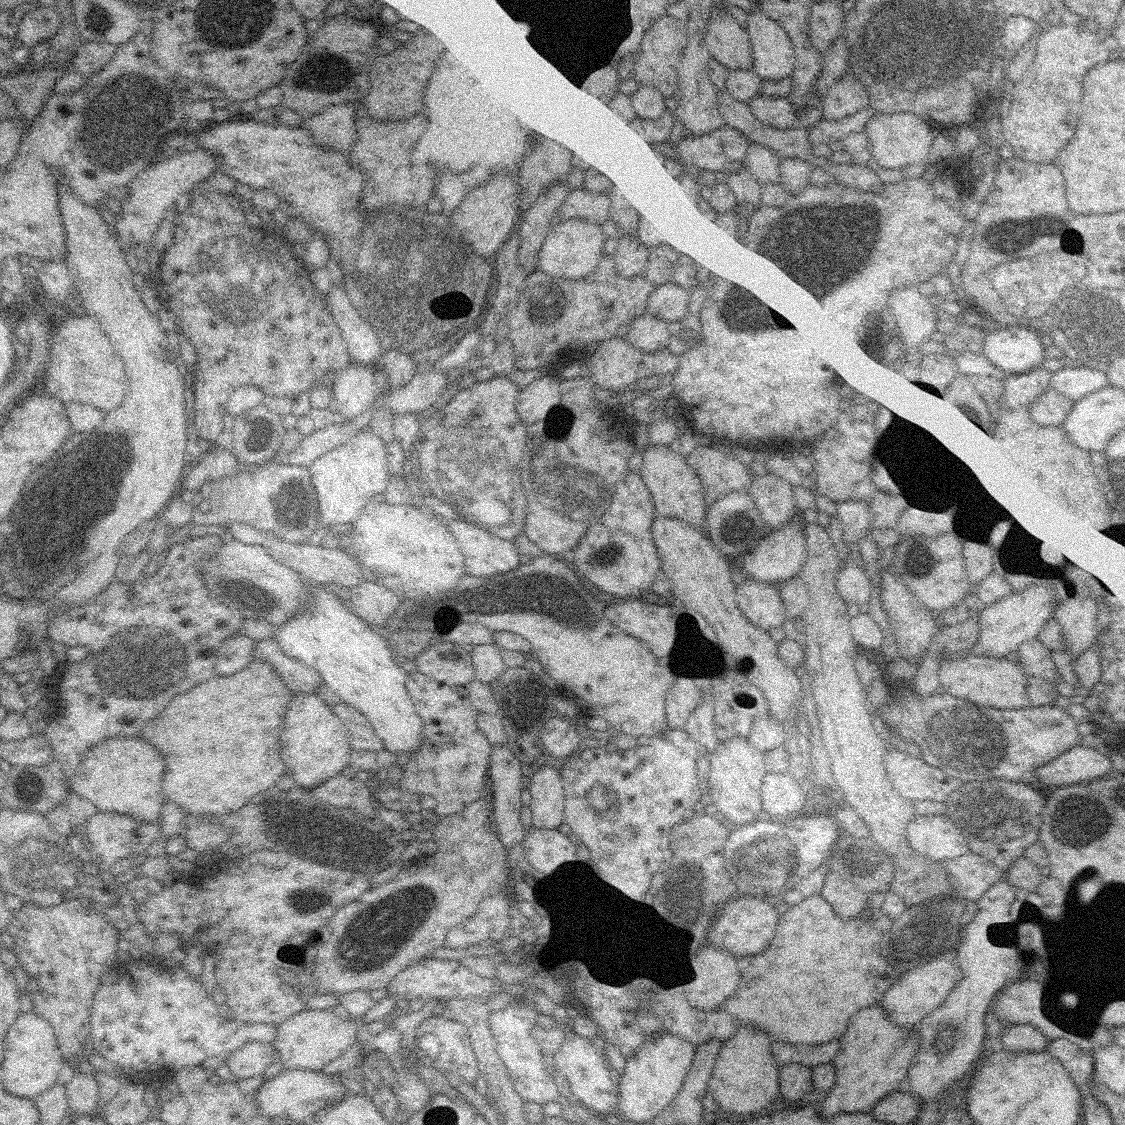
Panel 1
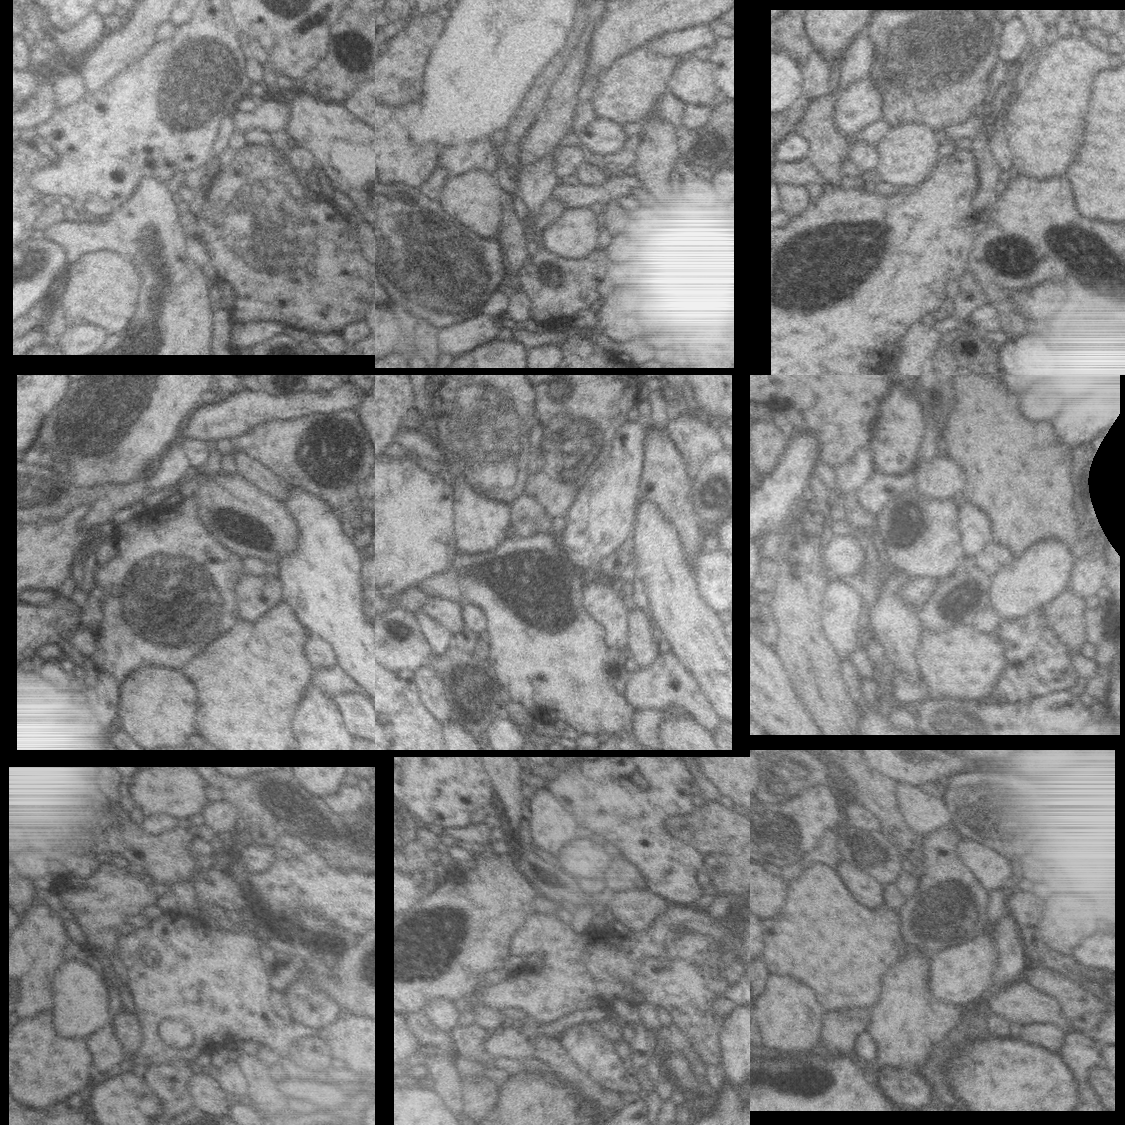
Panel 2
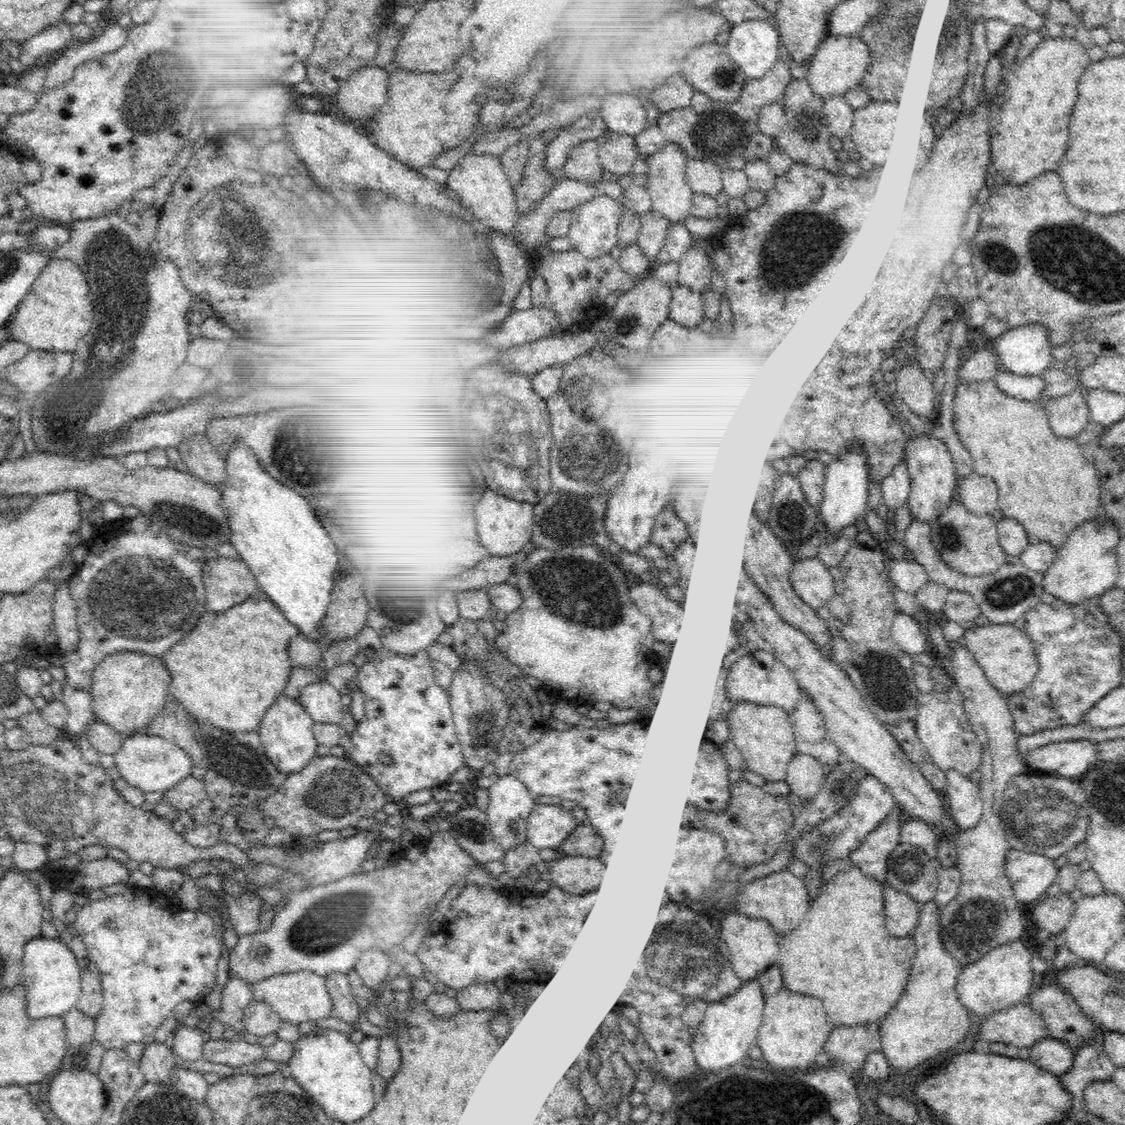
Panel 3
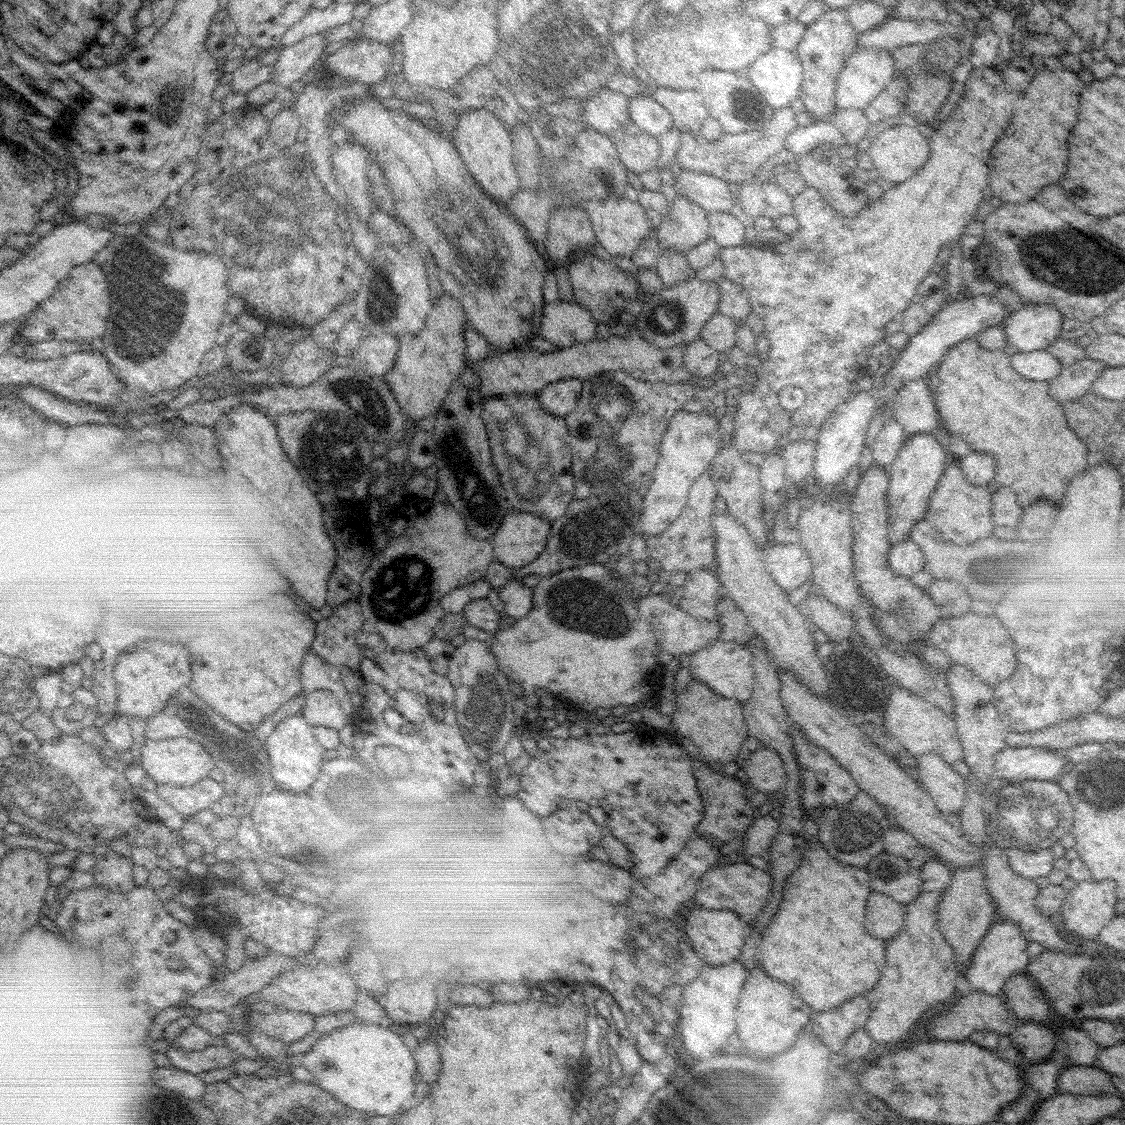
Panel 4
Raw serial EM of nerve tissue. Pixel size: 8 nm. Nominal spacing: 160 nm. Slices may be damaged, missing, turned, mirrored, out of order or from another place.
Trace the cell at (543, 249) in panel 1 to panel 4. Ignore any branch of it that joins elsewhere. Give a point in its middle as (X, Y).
(616, 227)

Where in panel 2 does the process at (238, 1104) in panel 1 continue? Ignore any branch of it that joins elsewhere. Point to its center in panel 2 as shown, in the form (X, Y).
(266, 1097)

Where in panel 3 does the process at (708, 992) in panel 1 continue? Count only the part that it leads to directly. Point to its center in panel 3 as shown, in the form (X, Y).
(753, 946)

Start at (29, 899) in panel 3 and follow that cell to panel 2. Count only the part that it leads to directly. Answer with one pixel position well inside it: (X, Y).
(34, 950)

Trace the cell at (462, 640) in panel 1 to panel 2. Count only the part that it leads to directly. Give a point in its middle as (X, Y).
(452, 615)

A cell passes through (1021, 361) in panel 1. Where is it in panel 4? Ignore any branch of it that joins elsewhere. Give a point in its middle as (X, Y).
(1033, 327)

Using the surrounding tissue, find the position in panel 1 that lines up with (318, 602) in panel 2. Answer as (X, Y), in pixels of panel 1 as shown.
(307, 638)

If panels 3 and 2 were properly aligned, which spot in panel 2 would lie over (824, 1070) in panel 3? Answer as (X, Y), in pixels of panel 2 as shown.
(824, 1041)

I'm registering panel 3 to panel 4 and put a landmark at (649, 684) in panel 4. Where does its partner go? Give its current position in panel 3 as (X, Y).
(652, 671)

